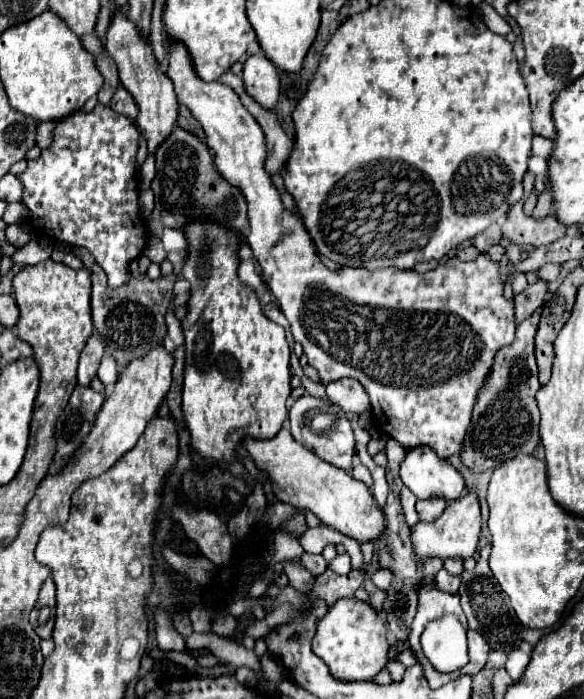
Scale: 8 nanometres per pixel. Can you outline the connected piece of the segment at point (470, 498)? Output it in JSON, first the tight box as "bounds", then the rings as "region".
{"bounds":[412,490,482,560],"region":[[[468,490],[464,496],[456,498],[456,502],[448,502],[446,510],[432,522],[418,522],[412,528],[412,544],[418,560],[426,560],[430,556],[438,558],[468,558],[474,554],[480,538],[480,526],[482,526],[482,514],[480,514],[480,502],[478,494]]]}

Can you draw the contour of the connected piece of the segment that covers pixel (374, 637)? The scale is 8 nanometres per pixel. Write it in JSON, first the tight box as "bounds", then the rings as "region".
{"bounds":[312,598,388,682],"region":[[[342,598],[332,608],[328,608],[326,616],[318,620],[312,646],[314,654],[326,662],[334,678],[348,682],[372,680],[388,662],[386,632],[386,622],[368,602],[360,602],[356,598]]]}

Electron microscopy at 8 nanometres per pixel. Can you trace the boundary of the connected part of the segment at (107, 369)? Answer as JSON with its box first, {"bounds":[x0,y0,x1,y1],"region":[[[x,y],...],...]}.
{"bounds":[98,356,118,392],"region":[[[104,356],[100,366],[98,366],[98,378],[102,380],[106,392],[110,392],[114,388],[114,382],[118,378],[118,366],[116,366],[116,360],[112,356]]]}

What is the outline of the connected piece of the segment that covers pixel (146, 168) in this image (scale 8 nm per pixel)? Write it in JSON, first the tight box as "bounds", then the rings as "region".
{"bounds":[140,154,154,188],"region":[[[148,154],[144,166],[140,168],[140,188],[150,188],[152,178],[154,178],[154,156]]]}

